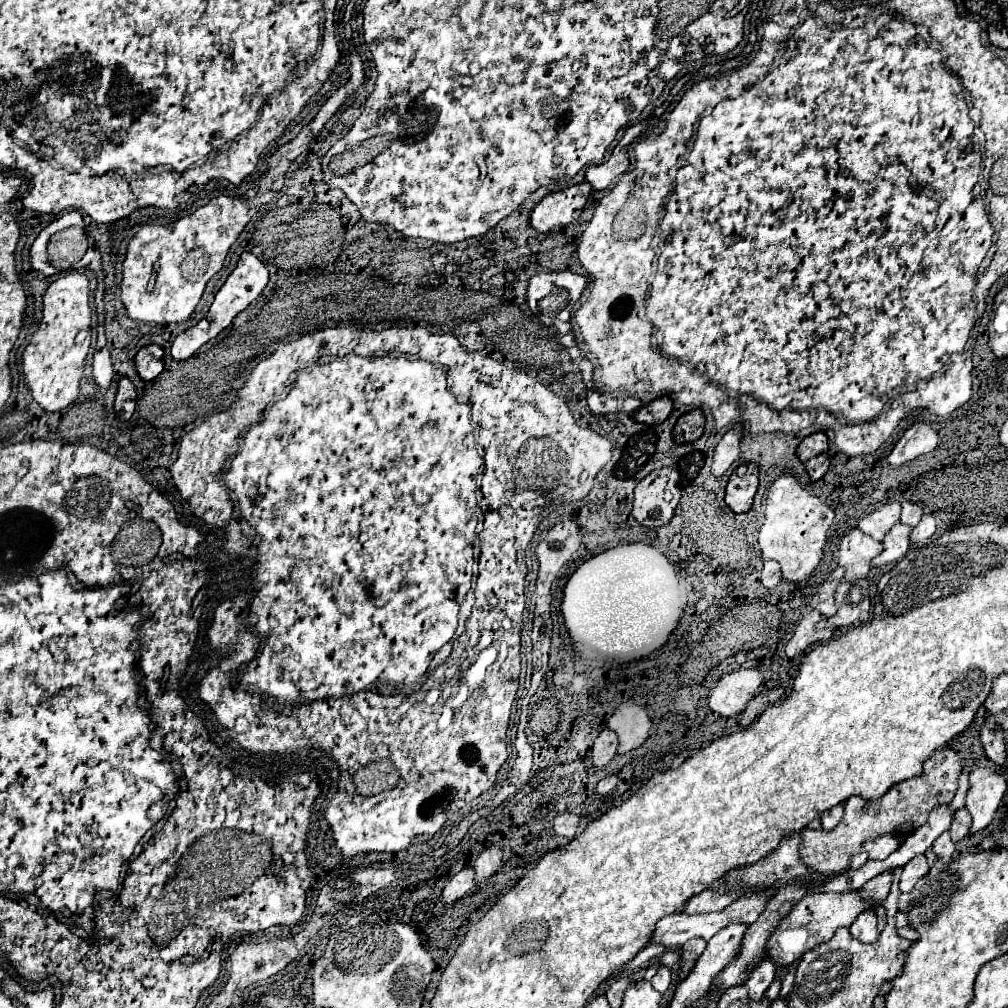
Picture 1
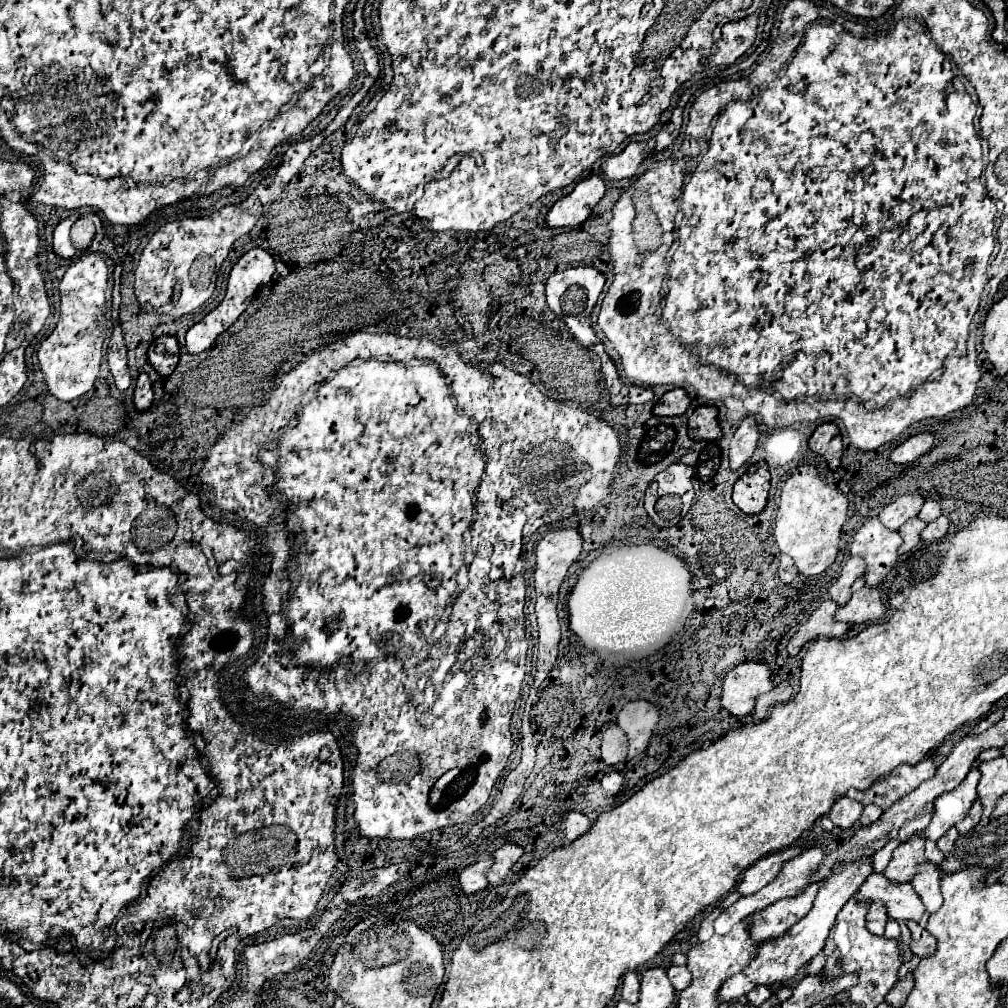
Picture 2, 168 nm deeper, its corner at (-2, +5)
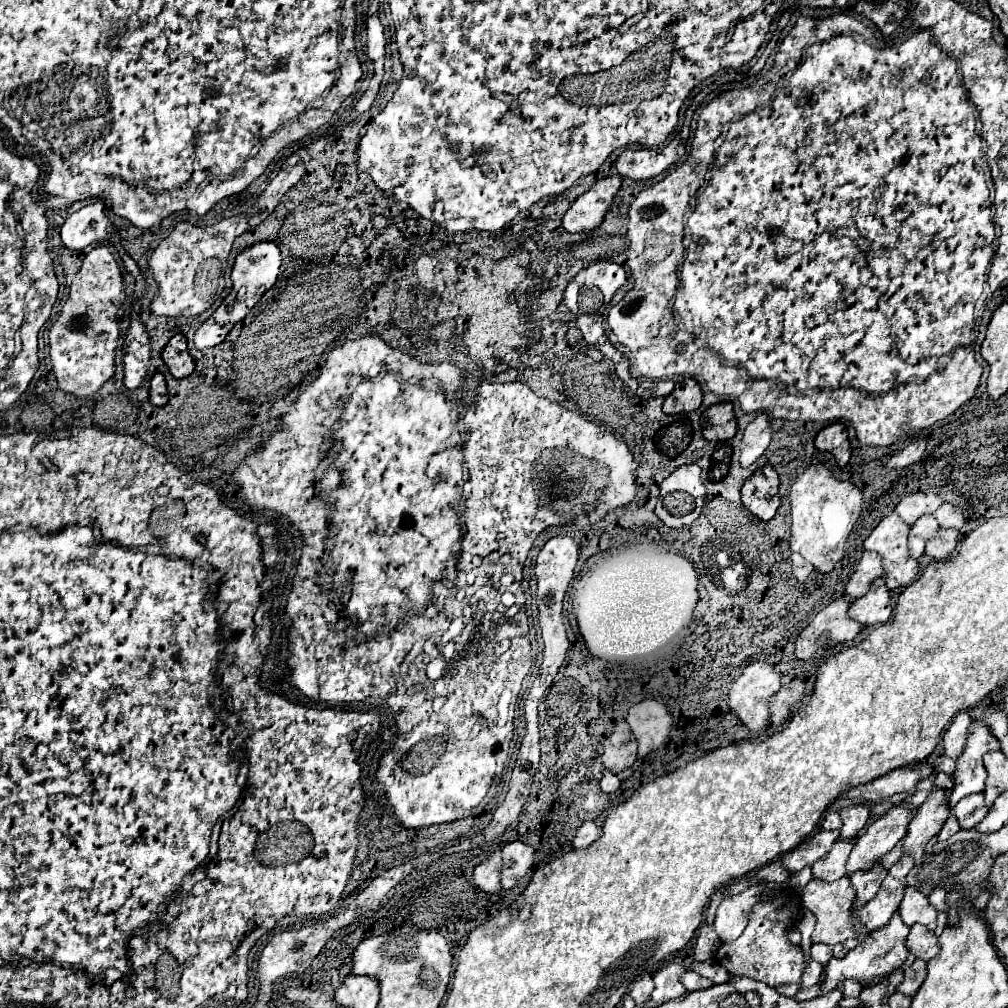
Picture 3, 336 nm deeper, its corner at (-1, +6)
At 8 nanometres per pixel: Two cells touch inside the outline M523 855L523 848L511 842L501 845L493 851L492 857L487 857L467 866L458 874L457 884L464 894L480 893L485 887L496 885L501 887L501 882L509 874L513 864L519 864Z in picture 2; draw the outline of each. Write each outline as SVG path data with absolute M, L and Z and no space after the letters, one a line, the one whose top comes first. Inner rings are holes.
M511 842L501 845L497 850L493 851L493 865L487 871L488 884L501 887L501 882L505 880L505 876L509 874L513 864L519 864L523 855L523 848Z
M487 857L467 866L458 874L457 884L464 894L480 893L488 886L487 871L493 865L493 857Z

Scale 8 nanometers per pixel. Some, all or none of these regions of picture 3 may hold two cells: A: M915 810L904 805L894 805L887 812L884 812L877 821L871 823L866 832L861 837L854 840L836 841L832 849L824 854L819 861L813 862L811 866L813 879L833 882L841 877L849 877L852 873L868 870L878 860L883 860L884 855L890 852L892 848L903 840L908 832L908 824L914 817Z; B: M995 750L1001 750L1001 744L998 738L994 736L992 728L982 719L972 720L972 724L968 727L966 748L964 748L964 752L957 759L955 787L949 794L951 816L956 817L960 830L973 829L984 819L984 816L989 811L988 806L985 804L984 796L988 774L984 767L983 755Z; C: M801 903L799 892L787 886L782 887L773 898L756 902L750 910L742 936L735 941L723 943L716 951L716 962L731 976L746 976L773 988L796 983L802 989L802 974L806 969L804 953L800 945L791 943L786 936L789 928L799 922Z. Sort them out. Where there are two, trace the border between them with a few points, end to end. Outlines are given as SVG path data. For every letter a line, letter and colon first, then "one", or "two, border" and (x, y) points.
A: two, border (854, 840), (847, 858), (847, 875)
B: two, border (983, 792), (978, 791), (967, 794), (951, 808)
C: one

